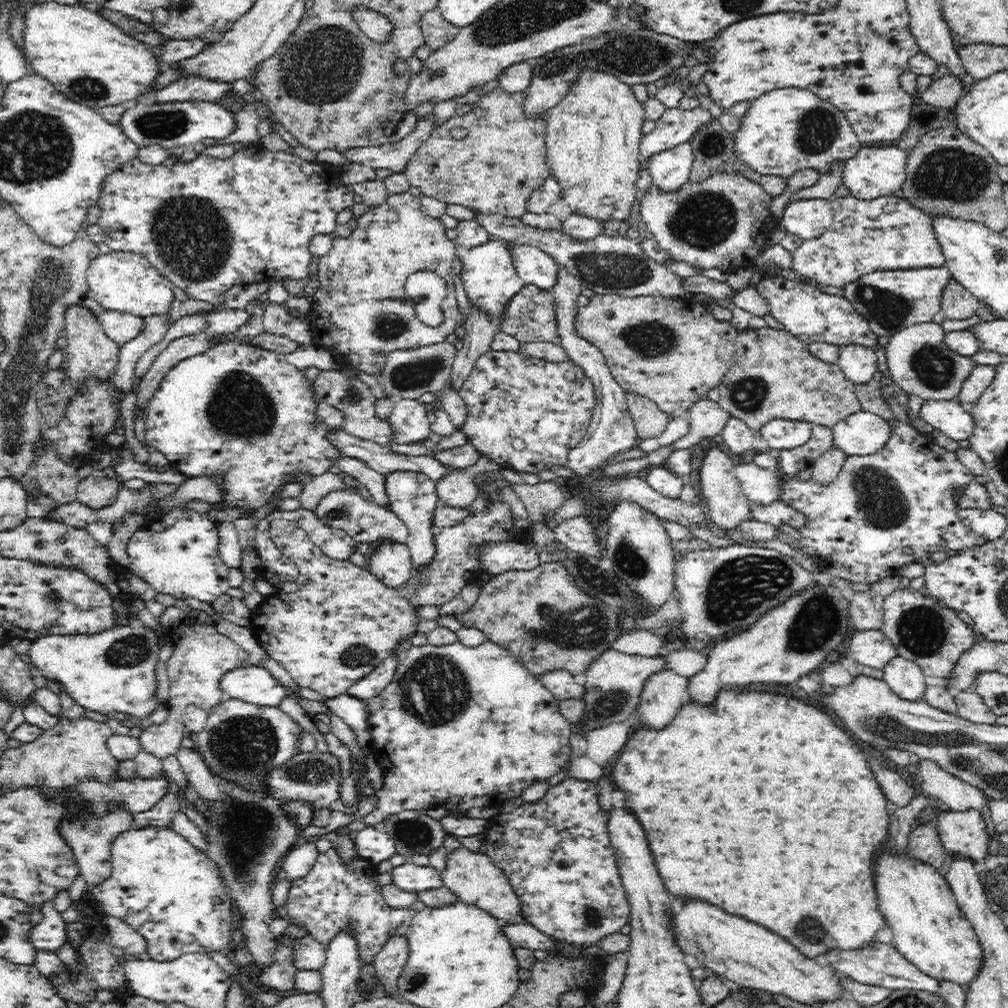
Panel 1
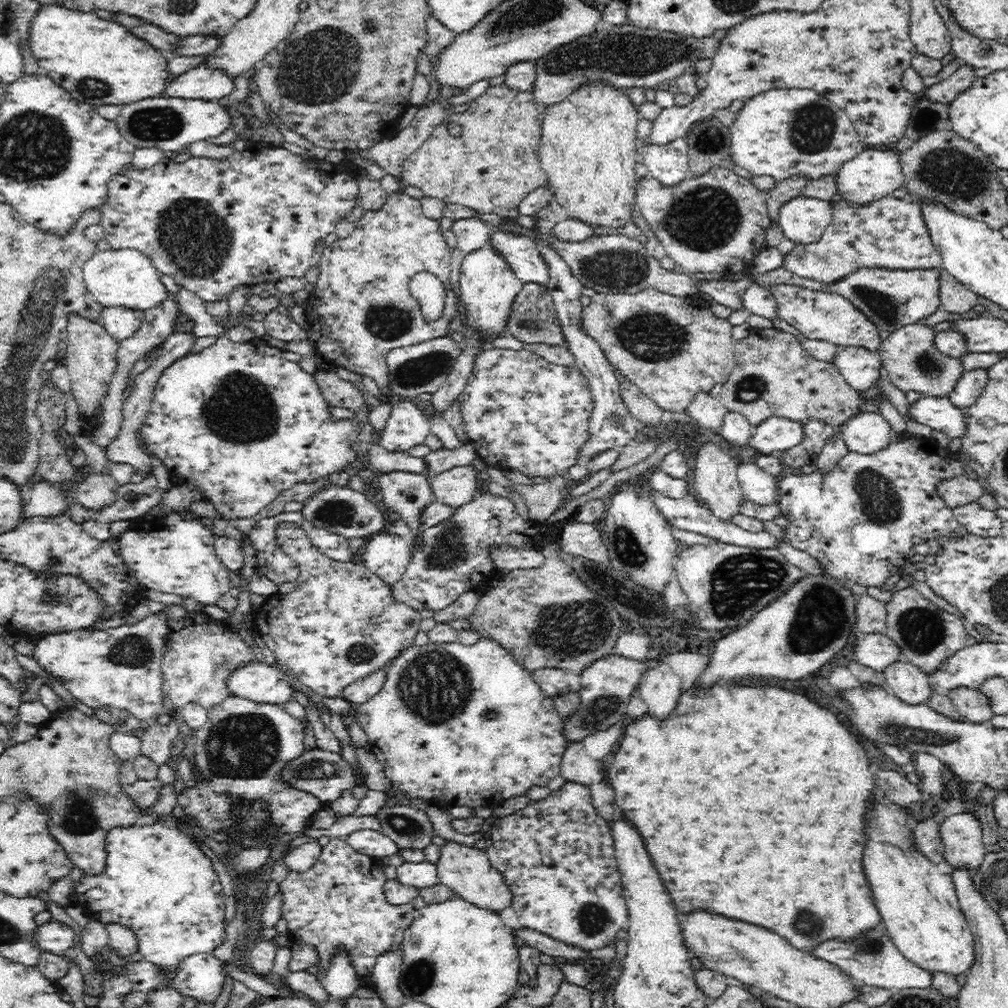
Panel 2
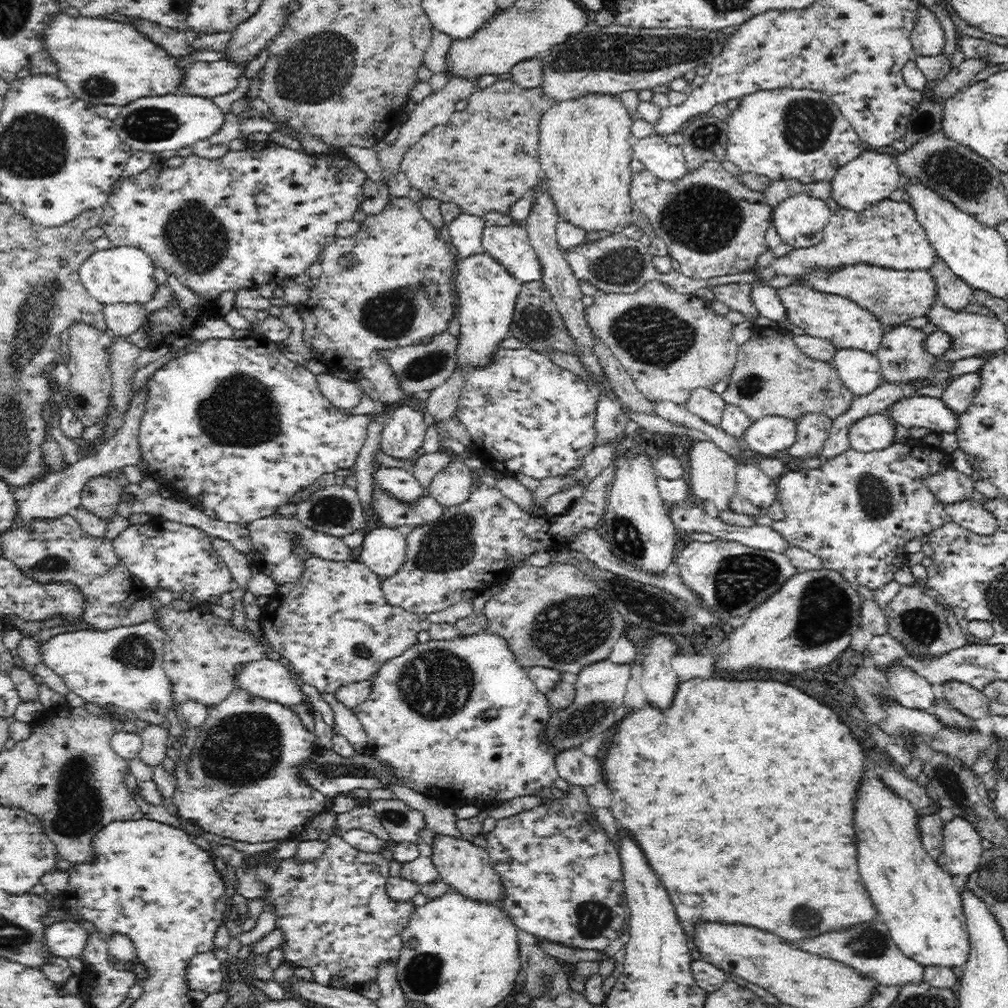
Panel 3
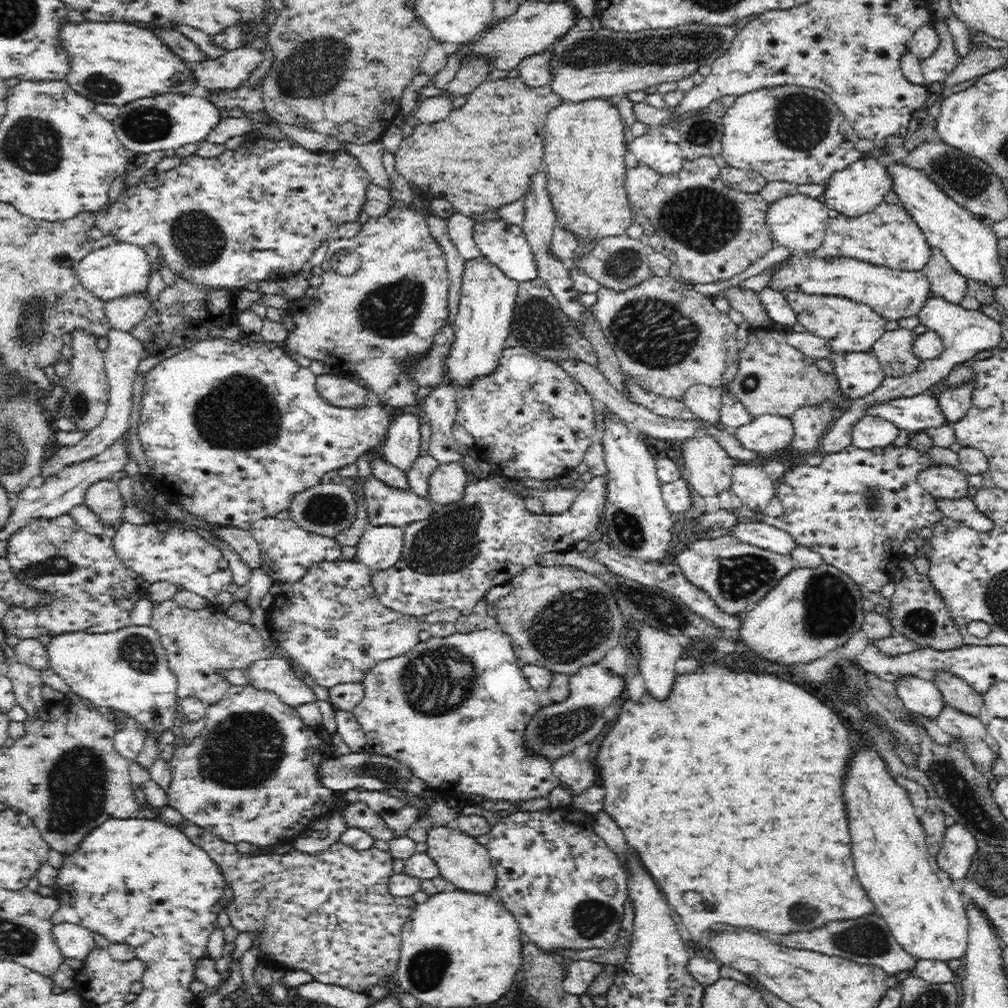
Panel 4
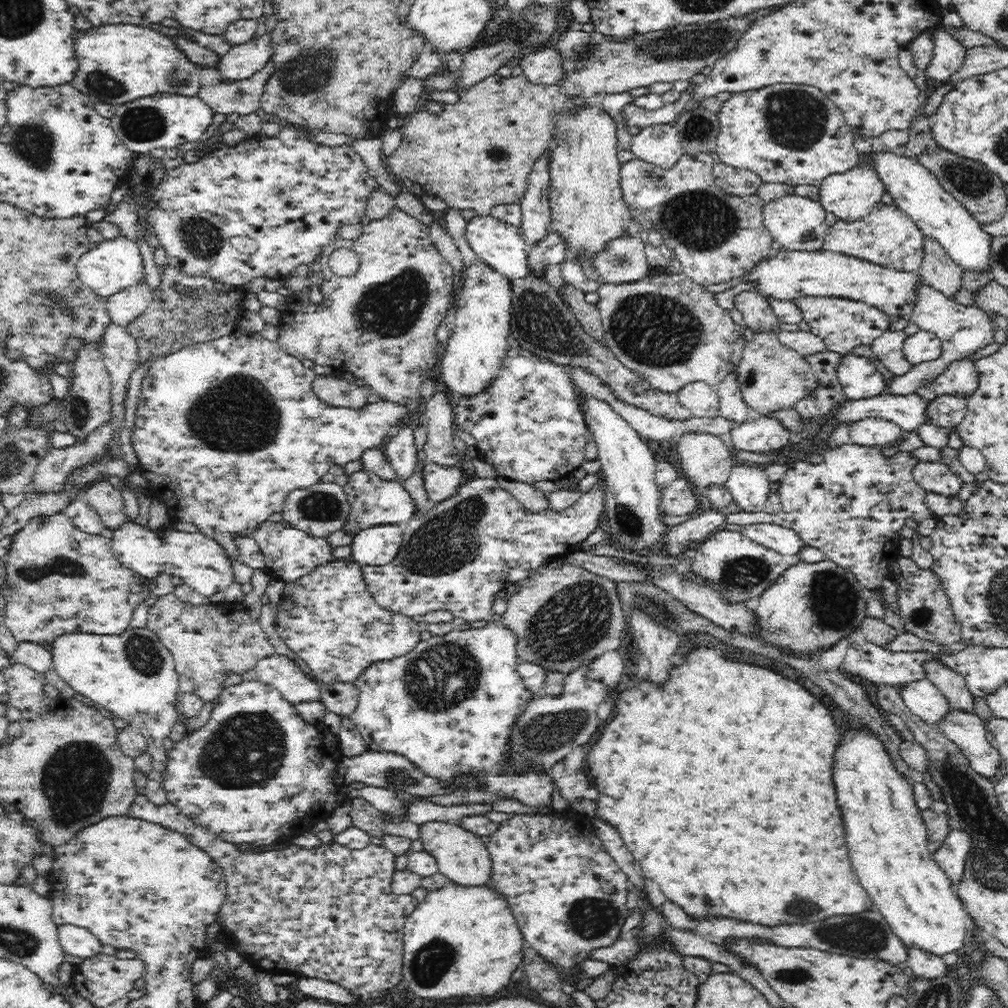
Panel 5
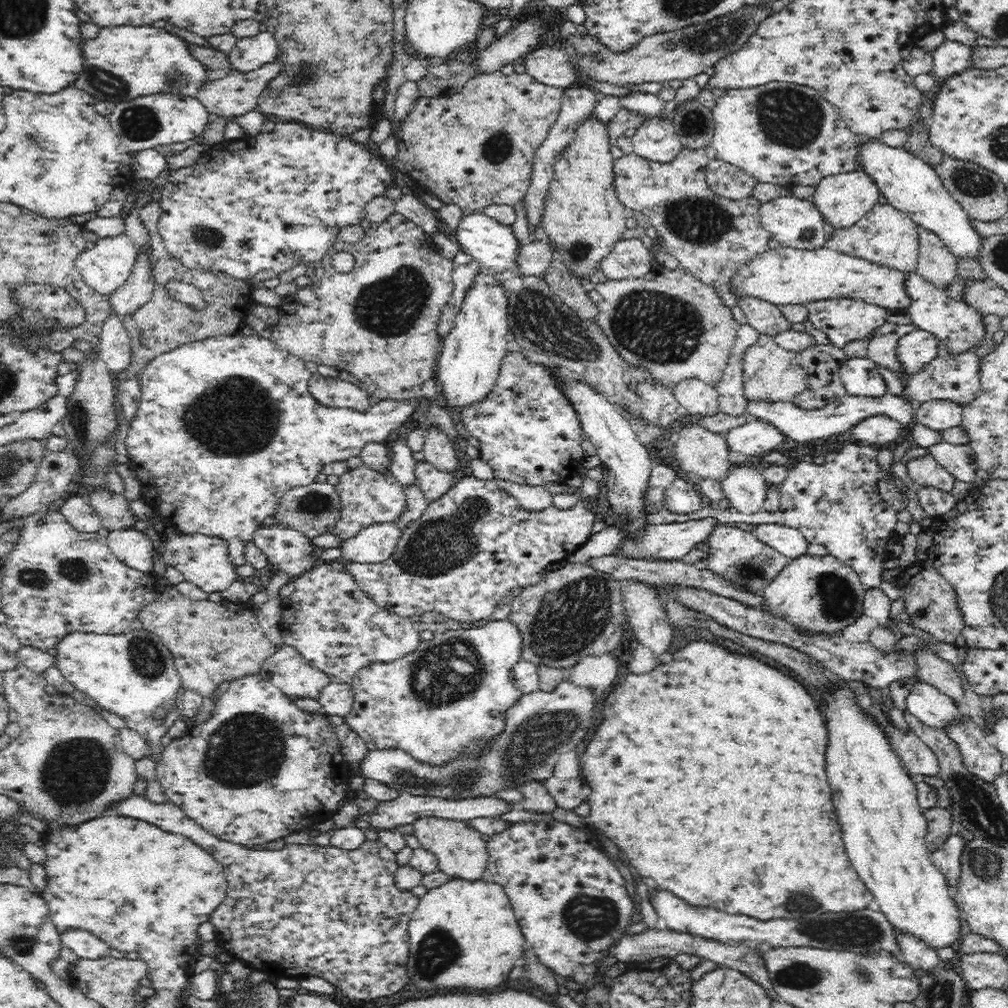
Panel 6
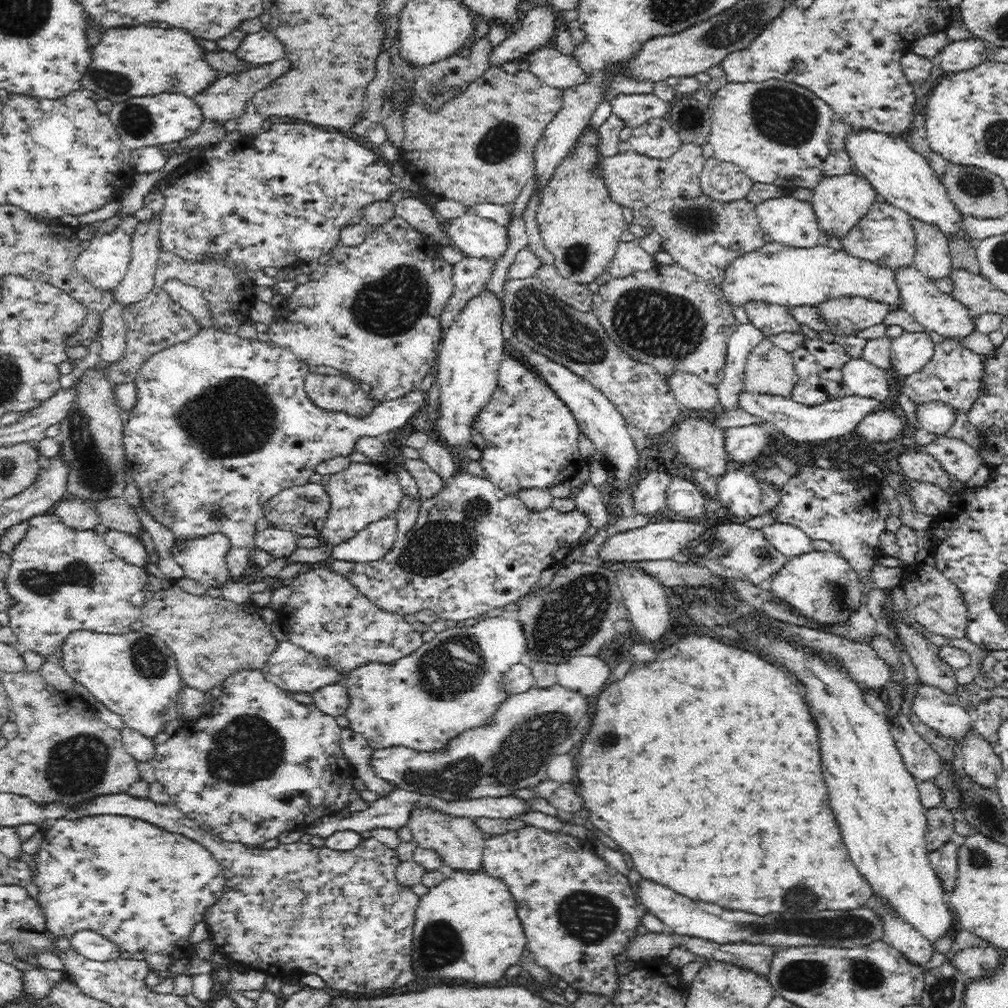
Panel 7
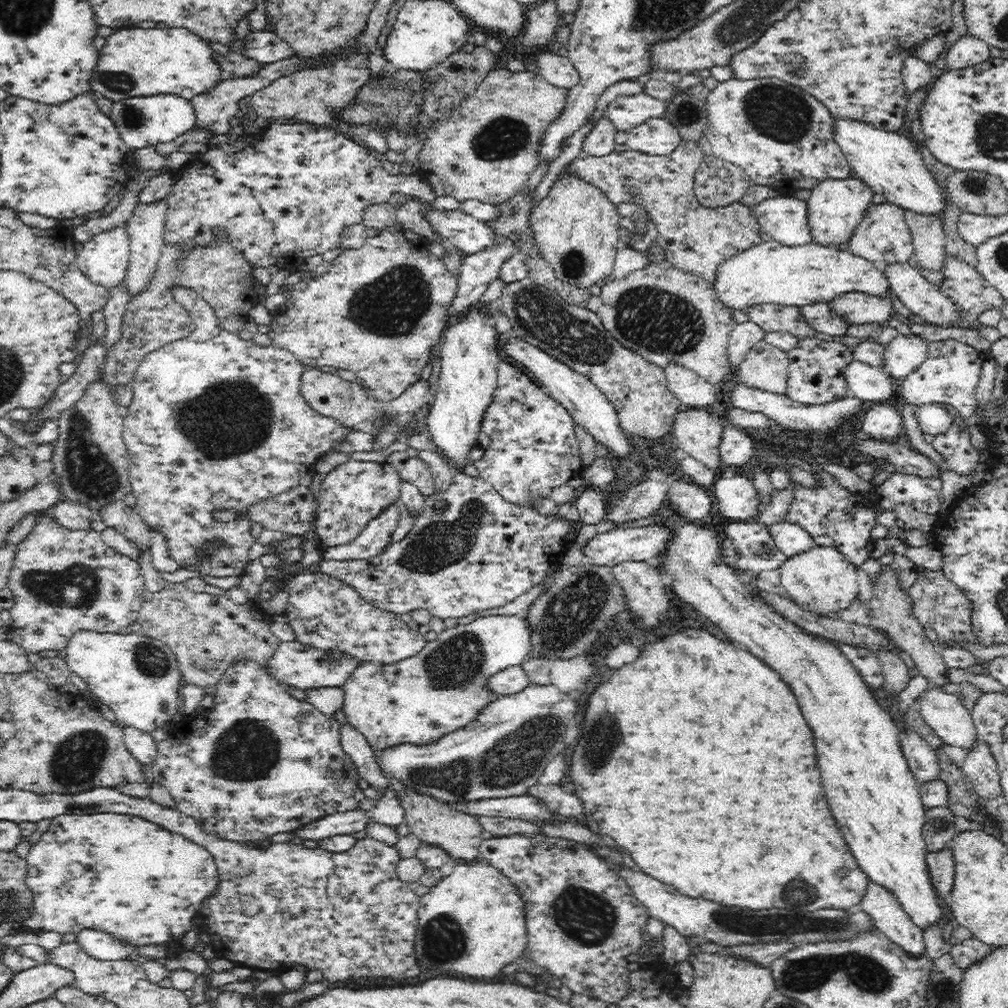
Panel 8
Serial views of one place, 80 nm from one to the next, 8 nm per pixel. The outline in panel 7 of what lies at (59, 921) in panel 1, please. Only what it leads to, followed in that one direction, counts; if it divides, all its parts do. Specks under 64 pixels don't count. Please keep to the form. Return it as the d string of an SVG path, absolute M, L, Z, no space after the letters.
M79 930L70 937L71 945L90 960L104 962L120 958L120 947L104 934L98 934L93 930Z

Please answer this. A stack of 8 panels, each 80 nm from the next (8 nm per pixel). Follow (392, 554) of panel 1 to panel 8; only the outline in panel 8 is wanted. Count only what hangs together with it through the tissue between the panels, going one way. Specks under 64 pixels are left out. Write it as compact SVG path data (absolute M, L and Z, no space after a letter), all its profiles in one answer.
M390 502L384 510L380 510L378 515L370 519L351 545L323 549L322 559L346 561L347 559L368 559L381 554L400 520L400 502Z

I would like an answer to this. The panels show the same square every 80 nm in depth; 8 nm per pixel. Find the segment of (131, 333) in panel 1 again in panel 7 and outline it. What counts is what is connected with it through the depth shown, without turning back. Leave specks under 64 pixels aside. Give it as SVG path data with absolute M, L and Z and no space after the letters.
M161 211L152 212L150 218L139 220L130 232L131 261L122 283L114 289L113 299L124 306L140 301L154 287L158 258L163 251L161 243Z

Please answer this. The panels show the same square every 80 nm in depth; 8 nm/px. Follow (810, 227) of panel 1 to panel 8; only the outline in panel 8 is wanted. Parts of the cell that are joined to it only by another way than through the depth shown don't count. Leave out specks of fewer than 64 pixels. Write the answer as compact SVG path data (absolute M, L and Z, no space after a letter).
M795 197L767 198L752 208L759 229L786 246L810 243L806 228L806 201Z

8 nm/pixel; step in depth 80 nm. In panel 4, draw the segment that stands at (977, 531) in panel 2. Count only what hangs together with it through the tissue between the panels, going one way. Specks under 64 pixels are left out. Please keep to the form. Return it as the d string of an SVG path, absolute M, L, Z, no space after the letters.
M934 496L934 508L938 509L943 516L958 519L960 522L977 527L978 530L990 530L991 522L986 516L974 509L971 497L959 499L938 498Z

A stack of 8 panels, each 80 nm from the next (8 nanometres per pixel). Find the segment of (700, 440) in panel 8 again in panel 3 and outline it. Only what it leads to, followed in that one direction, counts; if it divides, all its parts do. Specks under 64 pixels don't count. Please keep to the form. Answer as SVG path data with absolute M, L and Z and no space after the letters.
M709 439L693 441L688 450L688 462L690 463L690 471L684 477L690 480L688 483L692 492L705 501L714 501L719 507L719 512L722 509L726 510L728 498L736 493L736 458L728 455Z

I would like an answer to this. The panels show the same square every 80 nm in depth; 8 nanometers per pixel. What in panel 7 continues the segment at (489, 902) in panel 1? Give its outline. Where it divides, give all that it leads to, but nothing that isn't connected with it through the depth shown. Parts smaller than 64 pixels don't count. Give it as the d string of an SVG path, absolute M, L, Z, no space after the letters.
M414 804L414 806L410 806L407 826L420 847L437 850L443 856L444 863L453 869L476 870L482 866L484 832L474 819L446 814L444 810L434 808L431 804L426 804L426 806Z

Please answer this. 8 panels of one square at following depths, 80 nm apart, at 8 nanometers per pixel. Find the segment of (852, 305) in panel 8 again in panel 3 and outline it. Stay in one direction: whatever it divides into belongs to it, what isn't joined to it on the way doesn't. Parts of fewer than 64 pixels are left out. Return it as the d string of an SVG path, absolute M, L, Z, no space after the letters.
M792 285L780 288L777 292L790 313L792 324L803 328L805 334L828 340L837 350L875 353L888 330L866 307L841 295L815 292Z

